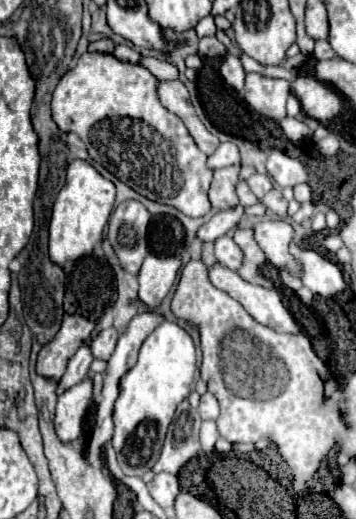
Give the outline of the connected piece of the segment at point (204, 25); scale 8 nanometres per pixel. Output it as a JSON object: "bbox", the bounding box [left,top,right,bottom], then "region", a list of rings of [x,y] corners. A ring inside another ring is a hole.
{"bbox":[195,16,217,38],"region":[[[206,16],[195,27],[196,33],[199,38],[204,36],[215,36],[217,28],[215,26],[214,17]]]}

